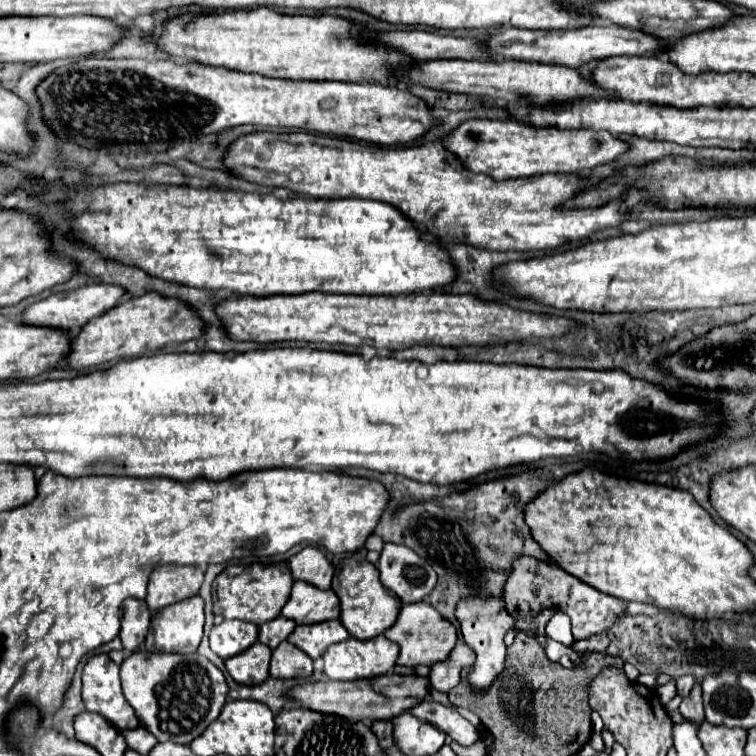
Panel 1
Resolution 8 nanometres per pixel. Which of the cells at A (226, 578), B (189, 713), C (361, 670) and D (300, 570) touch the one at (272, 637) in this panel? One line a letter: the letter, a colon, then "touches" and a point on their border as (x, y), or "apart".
A: touches (270, 620)
B: apart
C: apart
D: apart

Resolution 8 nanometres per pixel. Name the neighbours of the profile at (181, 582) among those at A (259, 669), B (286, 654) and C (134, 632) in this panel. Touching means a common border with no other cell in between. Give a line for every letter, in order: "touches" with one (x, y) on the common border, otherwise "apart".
A: apart
B: apart
C: touches (147, 606)

